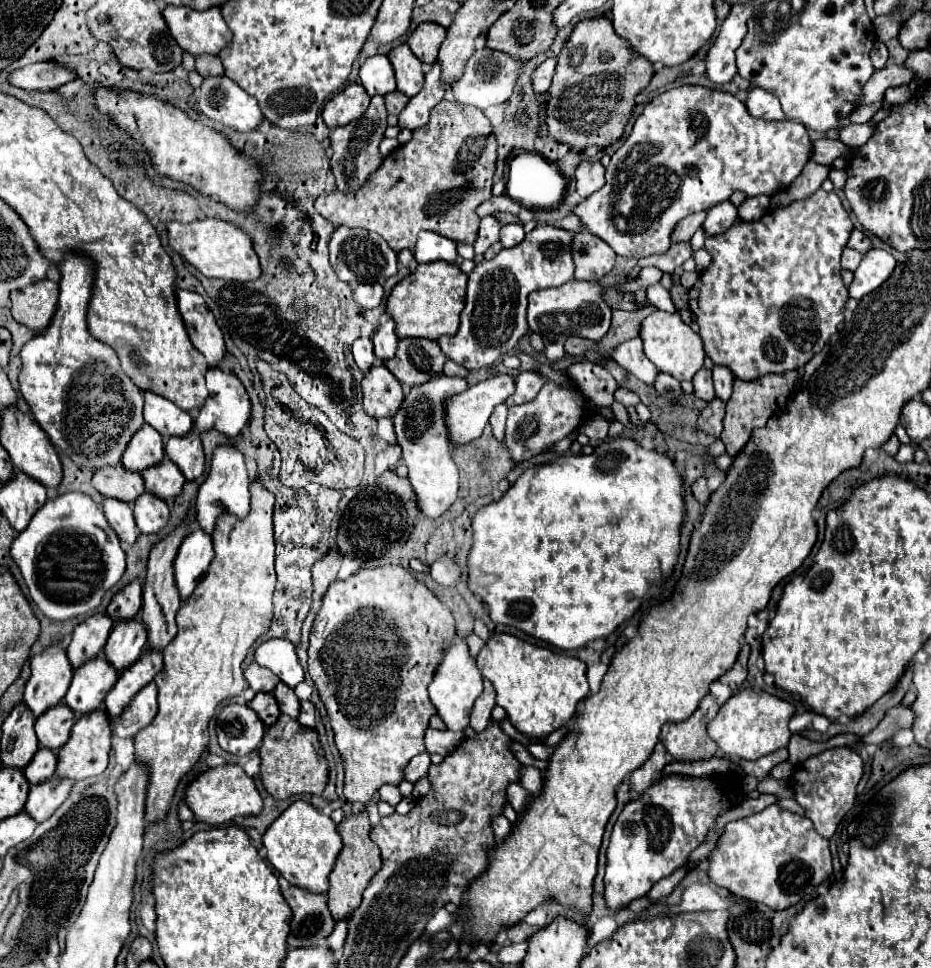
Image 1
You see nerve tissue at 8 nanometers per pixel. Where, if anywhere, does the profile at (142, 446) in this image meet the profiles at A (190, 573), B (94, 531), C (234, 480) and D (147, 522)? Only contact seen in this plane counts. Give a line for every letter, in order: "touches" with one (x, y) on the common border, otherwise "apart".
A: apart
B: apart
C: apart
D: apart

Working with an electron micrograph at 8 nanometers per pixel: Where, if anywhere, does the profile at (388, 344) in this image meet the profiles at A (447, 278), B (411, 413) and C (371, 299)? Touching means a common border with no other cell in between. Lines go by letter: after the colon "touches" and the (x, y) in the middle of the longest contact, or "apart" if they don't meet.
A: touches (394, 327)
B: apart
C: apart

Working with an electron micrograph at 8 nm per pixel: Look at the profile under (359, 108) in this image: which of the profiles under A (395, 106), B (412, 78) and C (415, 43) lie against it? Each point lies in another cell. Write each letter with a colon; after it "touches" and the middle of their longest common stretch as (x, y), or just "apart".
A: apart
B: apart
C: apart

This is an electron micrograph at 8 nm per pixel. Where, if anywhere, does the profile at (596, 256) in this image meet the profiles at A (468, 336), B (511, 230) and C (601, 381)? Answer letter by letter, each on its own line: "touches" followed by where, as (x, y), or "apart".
A: touches (572, 257)
B: apart
C: apart

